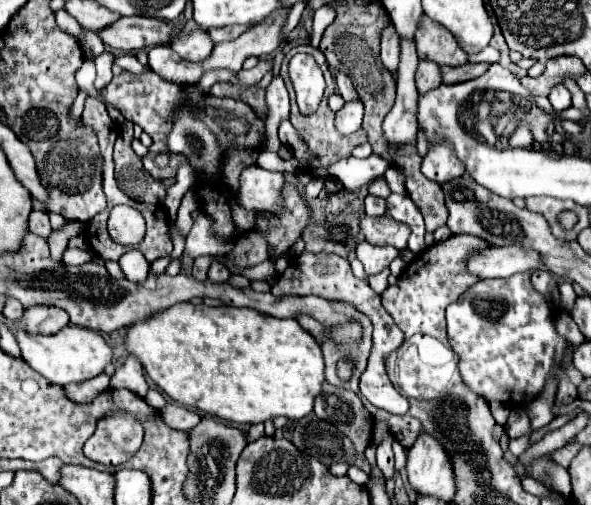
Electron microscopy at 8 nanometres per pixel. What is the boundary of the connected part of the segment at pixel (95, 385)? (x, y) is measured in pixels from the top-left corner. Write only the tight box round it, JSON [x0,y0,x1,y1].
[64,374,110,404]

